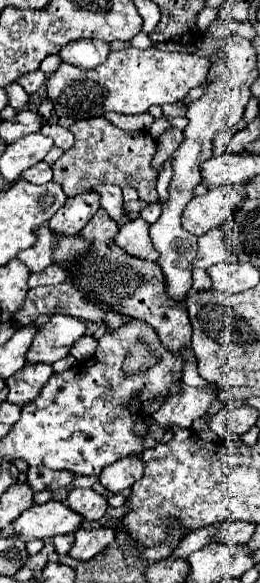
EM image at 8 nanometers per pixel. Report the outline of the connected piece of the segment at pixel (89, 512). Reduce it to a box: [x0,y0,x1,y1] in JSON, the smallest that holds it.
[67,487,107,521]

